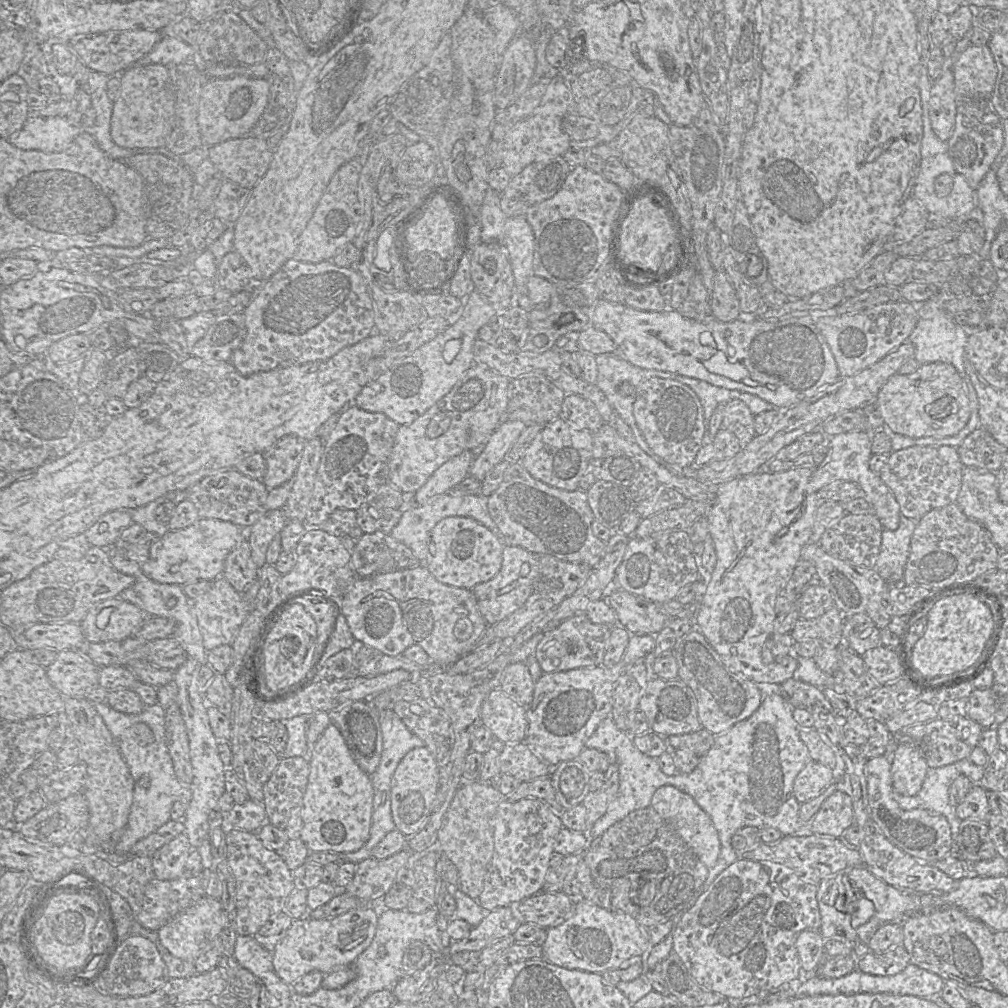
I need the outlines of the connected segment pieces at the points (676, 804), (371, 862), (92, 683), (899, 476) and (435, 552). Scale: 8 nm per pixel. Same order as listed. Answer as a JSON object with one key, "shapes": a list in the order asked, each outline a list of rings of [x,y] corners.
{"shapes":[[[[664,785],[656,790],[651,807],[673,828],[697,857],[710,869],[719,857],[721,843],[711,817],[687,793],[672,785]]],[[[402,849],[386,859],[369,857],[359,861],[345,892],[365,902],[379,902],[396,882],[398,871],[408,865],[411,854],[411,851]]],[[[69,649],[59,651],[56,660],[46,668],[46,672],[51,683],[64,697],[83,697],[88,691],[100,687],[98,681],[101,668],[79,650]]],[[[912,446],[892,452],[879,473],[899,504],[903,516],[920,520],[933,509],[956,503],[964,465],[957,448],[950,446]]],[[[452,516],[441,520],[430,532],[424,565],[441,583],[472,589],[497,575],[502,565],[505,544],[487,527],[469,517]]]]}

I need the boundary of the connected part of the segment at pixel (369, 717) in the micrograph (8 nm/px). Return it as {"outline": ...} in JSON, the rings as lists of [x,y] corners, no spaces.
{"outline":[[[373,697],[371,699],[354,701],[344,707],[338,707],[333,710],[306,715],[306,741],[309,753],[323,731],[329,725],[334,725],[340,731],[356,764],[368,775],[371,775],[376,770],[382,753],[382,732],[380,728],[380,712],[373,704]]]}

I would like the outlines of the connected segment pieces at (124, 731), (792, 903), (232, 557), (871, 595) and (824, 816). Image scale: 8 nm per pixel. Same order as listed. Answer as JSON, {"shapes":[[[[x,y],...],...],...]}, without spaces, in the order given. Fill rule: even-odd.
{"shapes":[[[[96,702],[93,705],[116,740],[134,780],[133,800],[128,823],[114,850],[115,854],[126,854],[138,841],[170,821],[170,810],[178,798],[182,784],[174,772],[172,759],[166,745],[165,709],[161,705],[157,703],[145,706],[138,714],[119,712],[103,702]],[[136,723],[144,723],[150,728],[154,736],[152,743],[140,745],[129,736],[129,728]]],[[[738,859],[723,870],[681,917],[672,931],[673,950],[694,980],[727,998],[743,999],[803,975],[796,941],[804,930],[820,930],[817,884],[777,862]]],[[[247,540],[237,545],[227,556],[223,577],[238,591],[258,578],[259,567],[254,563]]],[[[807,543],[802,549],[801,559],[811,561],[815,565],[819,584],[829,590],[834,599],[835,606],[843,613],[844,616],[864,614],[868,616],[880,629],[885,628],[891,622],[892,617],[897,617],[891,616],[887,612],[889,585],[874,569],[868,569],[834,557],[824,551],[818,543]]],[[[837,790],[822,803],[810,829],[813,834],[840,837],[853,823],[852,799],[844,791]]]]}

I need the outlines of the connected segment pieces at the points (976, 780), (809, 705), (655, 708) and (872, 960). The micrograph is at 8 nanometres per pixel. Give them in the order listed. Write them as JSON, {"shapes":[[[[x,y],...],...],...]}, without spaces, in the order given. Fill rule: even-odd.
{"shapes":[[[[968,758],[941,767],[929,767],[916,795],[904,796],[894,791],[894,798],[904,810],[927,809],[943,815],[950,825],[951,838],[956,848],[961,819],[956,815],[956,806],[950,802],[949,786],[960,775],[968,777],[974,784],[980,784],[983,774],[984,767]]],[[[790,678],[781,683],[779,694],[793,708],[813,709],[813,707],[823,707],[835,713],[830,702],[819,687],[797,678]]],[[[679,678],[649,680],[645,693],[640,699],[639,709],[646,715],[651,730],[663,737],[688,734],[703,728],[698,717],[695,695],[692,689]]],[[[903,945],[877,953],[869,951],[856,964],[856,969],[868,974],[888,976],[903,971],[910,964],[910,956]]]]}

